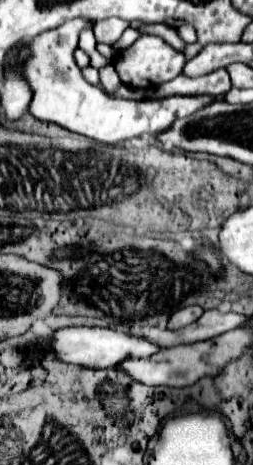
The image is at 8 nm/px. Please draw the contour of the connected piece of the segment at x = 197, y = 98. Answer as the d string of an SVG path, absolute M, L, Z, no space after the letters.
M75 19L75 25L61 25L29 41L31 51L35 51L35 59L27 63L27 81L31 83L33 89L33 101L29 111L39 121L57 123L69 131L81 133L105 145L117 145L141 135L159 135L171 129L171 125L177 119L189 117L199 109L207 107L211 101L215 101L213 95L171 95L163 99L141 99L141 101L115 99L105 95L99 87L89 85L81 77L81 69L73 61L73 51L77 49L79 33L85 27L91 29L93 21L85 19L83 23L81 19Z

